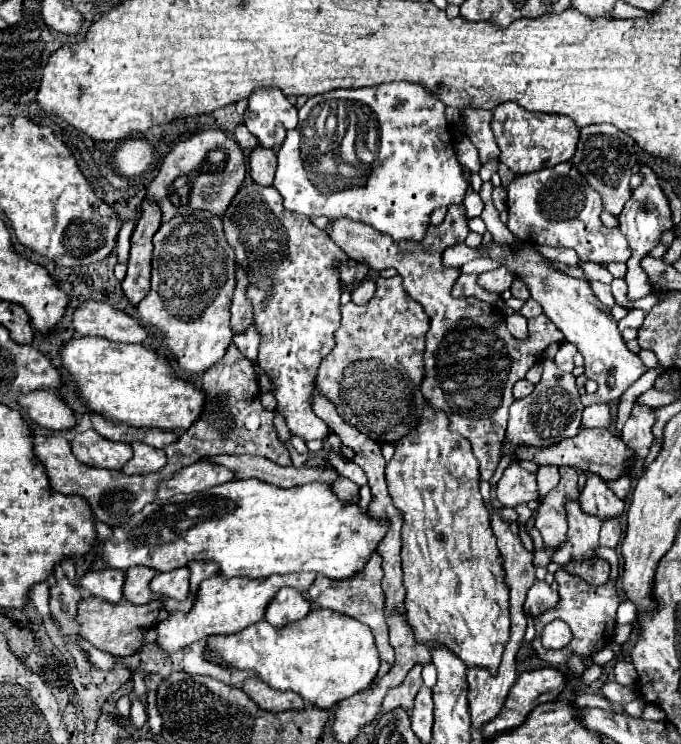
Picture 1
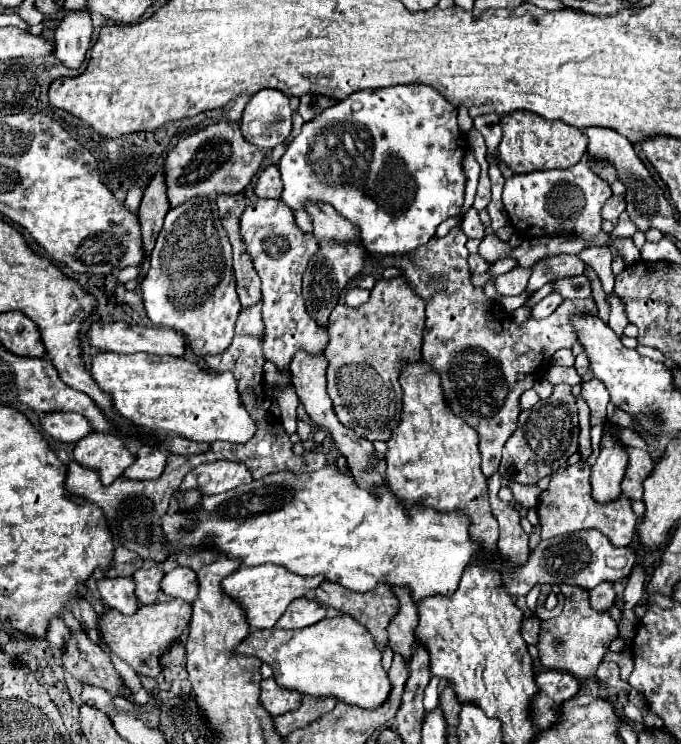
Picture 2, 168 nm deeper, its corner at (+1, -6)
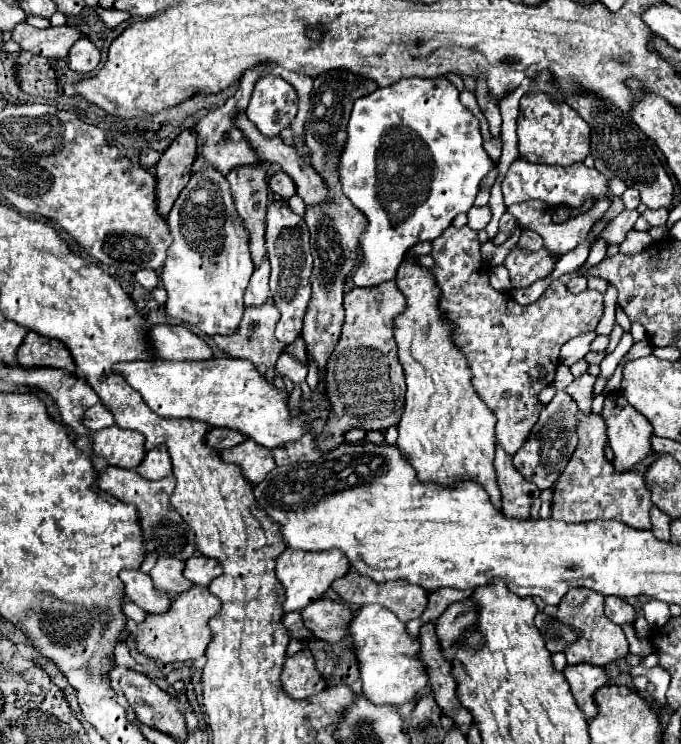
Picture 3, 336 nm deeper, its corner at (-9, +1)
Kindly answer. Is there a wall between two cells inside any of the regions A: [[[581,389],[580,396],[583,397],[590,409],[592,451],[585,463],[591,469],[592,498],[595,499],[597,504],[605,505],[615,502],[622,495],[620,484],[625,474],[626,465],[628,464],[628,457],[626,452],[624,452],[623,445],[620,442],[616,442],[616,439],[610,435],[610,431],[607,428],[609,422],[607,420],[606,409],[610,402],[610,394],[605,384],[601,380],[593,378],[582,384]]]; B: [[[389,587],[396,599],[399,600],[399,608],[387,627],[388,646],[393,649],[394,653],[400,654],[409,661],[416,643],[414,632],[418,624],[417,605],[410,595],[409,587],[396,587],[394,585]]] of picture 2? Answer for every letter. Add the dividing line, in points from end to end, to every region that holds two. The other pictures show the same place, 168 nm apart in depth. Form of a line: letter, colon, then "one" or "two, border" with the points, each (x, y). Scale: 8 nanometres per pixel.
A: two, border (606, 427), (602, 431), (598, 455), (590, 468)
B: one

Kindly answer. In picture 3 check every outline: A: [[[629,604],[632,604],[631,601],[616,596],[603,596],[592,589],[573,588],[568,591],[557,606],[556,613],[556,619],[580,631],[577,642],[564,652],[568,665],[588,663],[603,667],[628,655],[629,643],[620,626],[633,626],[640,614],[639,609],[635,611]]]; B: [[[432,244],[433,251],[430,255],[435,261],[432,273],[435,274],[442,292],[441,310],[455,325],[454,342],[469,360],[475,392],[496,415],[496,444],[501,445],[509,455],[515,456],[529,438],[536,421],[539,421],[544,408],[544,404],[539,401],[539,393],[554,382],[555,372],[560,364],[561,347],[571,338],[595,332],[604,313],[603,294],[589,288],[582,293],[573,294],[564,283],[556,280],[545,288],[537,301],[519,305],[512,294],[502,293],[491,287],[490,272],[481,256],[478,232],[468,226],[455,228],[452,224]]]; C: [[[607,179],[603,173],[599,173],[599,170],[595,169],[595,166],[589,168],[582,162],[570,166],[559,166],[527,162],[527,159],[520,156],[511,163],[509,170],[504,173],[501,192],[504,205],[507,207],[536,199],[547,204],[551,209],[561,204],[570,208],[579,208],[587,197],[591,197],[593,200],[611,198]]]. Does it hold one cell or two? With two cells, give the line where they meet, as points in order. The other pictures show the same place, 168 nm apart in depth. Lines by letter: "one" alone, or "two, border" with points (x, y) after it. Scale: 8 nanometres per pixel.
A: two, border (606, 596), (604, 614), (619, 626)
B: one
C: one

